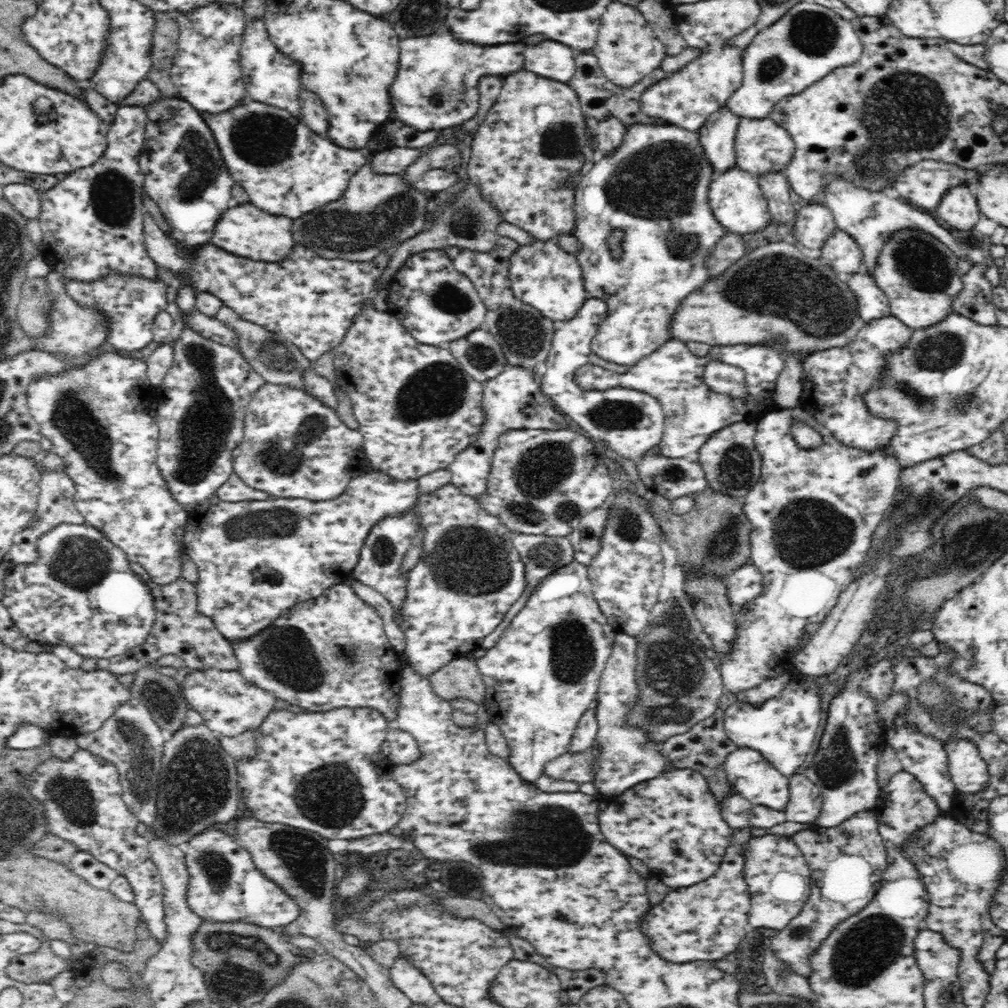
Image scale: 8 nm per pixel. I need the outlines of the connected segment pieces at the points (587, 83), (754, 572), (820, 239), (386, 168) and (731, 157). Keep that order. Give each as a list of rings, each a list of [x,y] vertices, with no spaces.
[[[590,51],[577,53],[575,63],[577,66],[576,72],[572,80],[567,82],[567,85],[578,95],[580,108],[588,121],[592,121],[594,118],[595,120],[602,120],[606,116],[615,116],[627,126],[630,124],[664,123],[662,120],[652,119],[640,111],[640,96],[642,92],[650,86],[653,80],[662,79],[667,74],[660,67],[655,68],[652,72],[648,72],[642,80],[634,82],[630,88],[624,88],[623,86],[618,86],[610,82],[606,78],[606,75],[601,71],[600,65],[598,64],[598,59]]]
[[[742,564],[726,574],[727,597],[735,607],[752,602],[762,592],[762,573],[752,564]]]
[[[804,202],[798,206],[793,237],[806,248],[821,250],[837,228],[832,211],[823,203]]]
[[[390,146],[373,155],[370,159],[374,172],[380,174],[399,174],[424,153],[423,149]]]
[[[727,104],[708,116],[699,130],[701,148],[706,153],[714,173],[724,172],[736,165],[735,138],[741,117],[734,114]]]

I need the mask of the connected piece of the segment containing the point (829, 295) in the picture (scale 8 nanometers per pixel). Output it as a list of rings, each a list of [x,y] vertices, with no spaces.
[[[784,240],[777,242],[762,243],[762,245],[746,253],[743,257],[740,257],[728,270],[724,270],[722,274],[718,276],[709,276],[708,280],[694,292],[690,292],[688,296],[684,296],[678,304],[678,308],[670,314],[670,339],[678,340],[682,343],[688,342],[700,342],[708,344],[711,347],[721,346],[728,347],[734,345],[758,345],[760,343],[770,343],[774,341],[774,338],[780,338],[780,340],[786,340],[786,350],[788,353],[792,352],[790,356],[800,356],[816,353],[817,351],[824,351],[830,348],[844,348],[855,340],[855,336],[858,335],[860,328],[864,327],[865,320],[860,316],[858,310],[858,303],[856,302],[856,296],[850,291],[849,286],[844,282],[843,278],[833,276],[833,272],[826,265],[820,263],[820,260],[816,258],[809,258],[806,254],[802,254],[796,246],[790,244]]]

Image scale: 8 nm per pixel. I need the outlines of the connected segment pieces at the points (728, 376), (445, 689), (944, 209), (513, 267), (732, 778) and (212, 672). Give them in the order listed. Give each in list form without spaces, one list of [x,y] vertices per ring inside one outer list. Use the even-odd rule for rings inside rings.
[[[712,361],[706,364],[704,381],[712,391],[742,398],[748,390],[745,387],[745,373],[742,368]]]
[[[460,657],[428,677],[438,697],[450,702],[467,698],[482,704],[487,686],[474,657]]]
[[[966,182],[950,186],[936,206],[936,214],[956,230],[970,230],[982,216],[977,198]]]
[[[552,239],[536,240],[527,247],[520,246],[510,257],[509,280],[516,298],[533,306],[553,321],[572,318],[588,298],[576,257],[559,249]]]
[[[737,748],[726,756],[724,762],[725,773],[734,792],[748,799],[753,805],[764,805],[774,810],[782,810],[786,806],[789,777],[780,774],[758,750]]]
[[[211,666],[194,668],[184,676],[180,688],[184,699],[190,704],[189,708],[201,714],[203,724],[215,733],[227,737],[258,729],[263,720],[280,704],[277,696],[249,683],[239,670],[218,670]]]

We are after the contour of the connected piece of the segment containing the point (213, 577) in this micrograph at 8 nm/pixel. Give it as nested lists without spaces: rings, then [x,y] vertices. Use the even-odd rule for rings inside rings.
[[[374,470],[374,472],[370,472],[370,474],[364,473],[362,476],[354,478],[348,484],[346,491],[332,500],[318,500],[318,502],[314,502],[313,500],[305,498],[270,498],[260,495],[250,500],[226,501],[216,494],[212,495],[206,502],[190,510],[187,524],[185,525],[187,532],[184,534],[184,538],[182,538],[182,550],[192,559],[192,562],[196,565],[196,569],[198,569],[198,578],[196,578],[196,582],[194,582],[197,598],[196,609],[204,616],[208,616],[214,622],[216,628],[229,641],[244,640],[244,638],[250,638],[250,636],[258,634],[260,630],[264,630],[264,628],[268,627],[274,620],[277,620],[284,614],[288,608],[292,608],[296,606],[296,604],[306,600],[314,599],[323,592],[326,592],[328,588],[332,588],[332,585],[344,583],[348,580],[350,576],[344,576],[344,580],[332,580],[332,576],[328,576],[328,572],[332,572],[332,574],[342,574],[342,572],[350,573],[350,570],[353,570],[358,562],[360,551],[372,527],[376,523],[379,523],[384,517],[399,517],[414,509],[420,497],[418,489],[419,485],[417,480],[395,480],[392,479],[392,476],[384,472]]]

